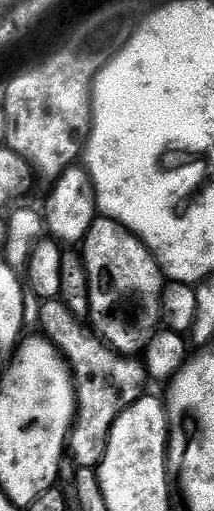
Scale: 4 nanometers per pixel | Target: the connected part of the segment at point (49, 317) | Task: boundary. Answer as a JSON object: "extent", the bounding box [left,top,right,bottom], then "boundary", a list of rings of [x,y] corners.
{"extent":[39,300,149,467],"boundary":[[[47,300],[39,310],[39,326],[42,337],[47,338],[67,359],[67,365],[75,379],[75,420],[71,423],[69,435],[69,454],[75,457],[76,467],[98,467],[105,456],[109,444],[111,429],[121,412],[128,410],[138,398],[144,397],[146,386],[149,386],[147,367],[138,357],[124,356],[118,350],[111,349],[98,334],[92,332],[82,321],[75,318],[73,312],[62,300]]]}

